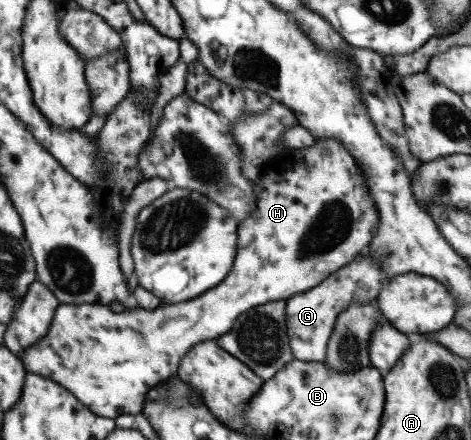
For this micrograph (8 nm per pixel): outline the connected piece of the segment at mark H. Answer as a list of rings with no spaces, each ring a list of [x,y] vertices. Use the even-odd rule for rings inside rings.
[[[315,137],[314,144],[299,149],[299,153],[295,148],[285,152],[296,157],[297,165],[270,161],[262,177],[253,181],[256,207],[237,226],[237,255],[227,277],[217,287],[183,303],[161,303],[153,310],[127,308],[121,313],[113,313],[108,305],[59,304],[47,333],[19,356],[26,373],[58,383],[94,415],[114,420],[122,414],[140,414],[145,393],[157,382],[175,375],[181,358],[195,344],[227,333],[241,313],[256,305],[287,300],[307,292],[353,260],[369,243],[378,222],[362,169],[355,165],[354,158],[340,141],[330,137]]]

